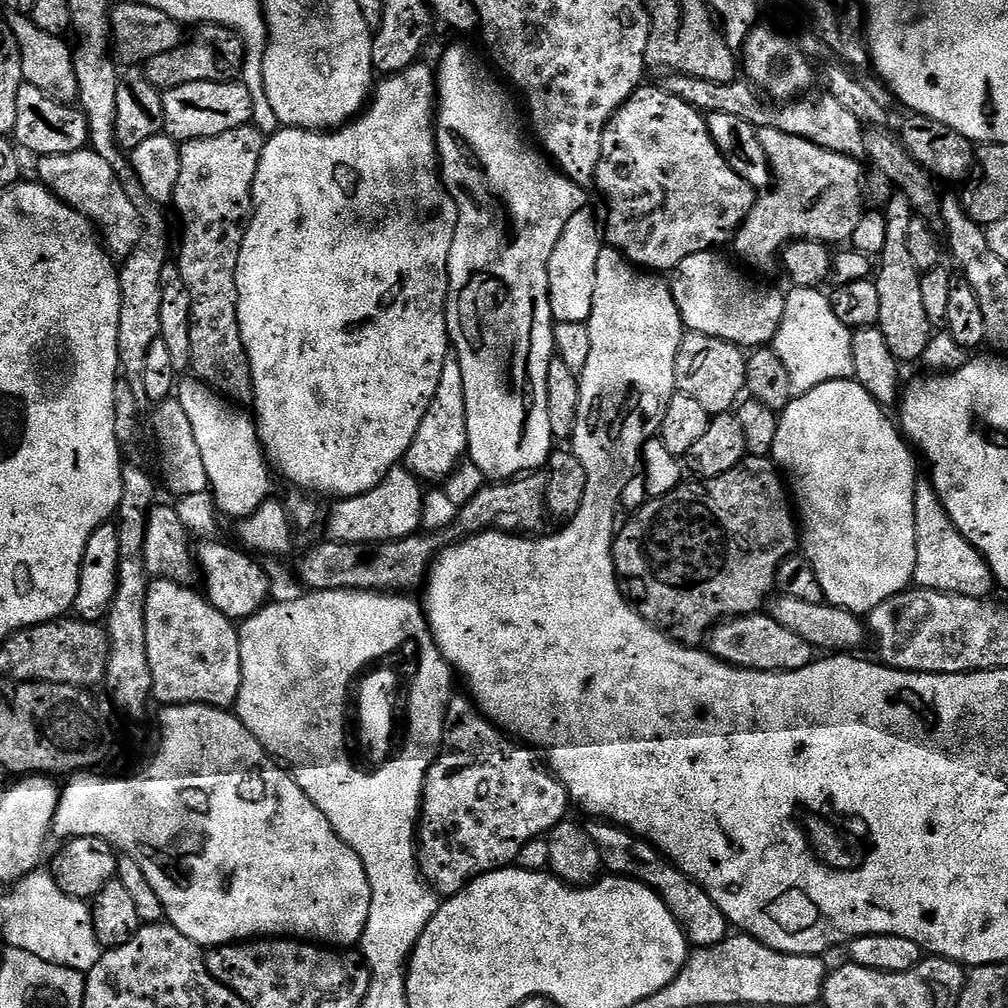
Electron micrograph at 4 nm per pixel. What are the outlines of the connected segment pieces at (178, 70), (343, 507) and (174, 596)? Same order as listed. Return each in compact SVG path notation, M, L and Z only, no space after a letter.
M228 28L215 29L216 40L200 36L197 40L182 42L158 58L150 58L143 65L144 76L154 87L161 90L186 86L190 82L226 82L236 80L244 70L244 43Z
M397 466L390 470L390 474L386 474L386 478L382 478L382 482L378 482L378 486L374 486L374 490L370 490L366 494L361 496L345 496L337 499L336 504L332 509L327 509L326 520L328 516L328 533L326 533L327 539L337 540L343 544L385 544L391 540L405 540L407 536L417 535L421 531L420 523L422 522L422 502L424 501L425 489L422 487L421 481L416 479L416 475L408 471L407 467Z
M153 579L146 594L146 658L150 658L152 695L161 705L209 704L231 709L242 686L242 654L237 625L221 616L199 591L169 580Z

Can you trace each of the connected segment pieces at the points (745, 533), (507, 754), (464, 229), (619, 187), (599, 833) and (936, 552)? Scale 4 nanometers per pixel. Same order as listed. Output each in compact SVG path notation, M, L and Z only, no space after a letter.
M747 455L742 463L734 466L734 470L726 474L718 474L718 478L709 480L692 478L689 481L689 484L688 481L681 482L670 494L651 497L647 504L642 505L638 511L627 517L628 521L625 524L623 521L622 527L612 541L612 561L616 567L617 577L622 581L622 591L625 597L652 627L659 628L665 636L677 642L696 642L699 636L707 637L710 630L723 621L734 620L738 616L757 615L763 609L760 607L763 606L764 599L766 599L766 604L769 597L773 595L771 592L777 591L776 575L780 569L780 563L797 551L802 540L801 533L798 531L798 516L794 511L789 489L782 479L780 469L769 457Z
M453 695L448 704L448 729L436 761L424 779L424 799L418 821L420 875L440 898L457 896L472 880L515 865L518 854L522 854L522 846L547 837L554 826L565 820L570 809L564 783L552 775L541 753L505 734L467 695L464 696Z
M448 48L440 60L438 68L438 103L434 108L434 127L436 130L436 151L440 161L440 174L444 187L454 207L454 227L452 245L448 255L448 334L454 355L462 366L462 380L466 390L466 426L468 427L467 455L471 463L492 482L503 482L521 474L540 470L548 463L554 451L554 441L550 430L550 413L546 411L546 374L550 362L554 359L552 311L550 310L550 294L548 293L548 267L550 256L558 238L562 238L564 222L580 212L589 203L583 187L575 184L569 176L564 175L555 163L543 151L528 145L520 124L516 121L516 112L512 109L512 100L504 93L503 83L495 84L492 76L464 48Z
M663 87L637 88L606 126L602 154L596 171L595 187L600 187L608 217L603 217L602 232L607 243L633 265L656 274L671 273L682 258L690 254L719 249L735 237L750 210L756 205L757 189L751 188L722 158L708 129L705 113L674 98Z
M607 822L589 823L587 830L592 841L598 846L603 871L630 876L633 880L641 880L647 888L654 889L662 902L666 902L670 914L674 914L674 918L680 923L681 930L688 937L689 945L709 948L730 935L728 919L722 914L722 910L718 910L710 894L706 894L706 890L697 886L685 872L678 870L675 864L663 859L660 851L647 840L641 840L639 836Z
M931 483L916 485L914 498L914 526L916 527L916 574L915 583L921 588L945 592L955 596L969 596L979 600L991 597L994 589L992 571L984 556L954 526L944 513L940 495L932 489Z

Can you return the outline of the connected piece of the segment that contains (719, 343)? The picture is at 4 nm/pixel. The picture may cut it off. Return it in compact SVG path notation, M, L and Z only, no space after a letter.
M688 332L676 355L676 391L690 394L709 414L731 413L745 395L747 365L745 349L740 345Z

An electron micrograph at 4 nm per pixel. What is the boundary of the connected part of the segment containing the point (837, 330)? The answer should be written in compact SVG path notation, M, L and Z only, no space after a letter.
M793 287L784 297L784 313L778 330L774 333L774 342L770 347L786 366L786 374L790 374L790 386L793 393L809 392L831 380L847 380L854 370L854 354L852 353L852 332L845 324L838 322L838 314L834 314L827 295L823 296L820 288Z

